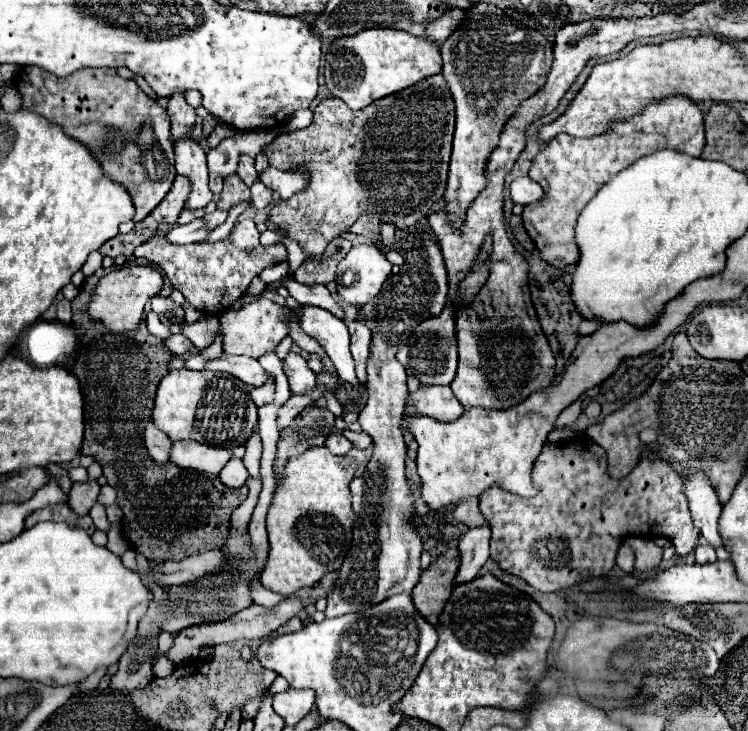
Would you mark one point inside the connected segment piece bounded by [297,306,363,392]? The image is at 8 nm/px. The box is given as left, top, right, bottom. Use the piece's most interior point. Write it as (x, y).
(330, 332)

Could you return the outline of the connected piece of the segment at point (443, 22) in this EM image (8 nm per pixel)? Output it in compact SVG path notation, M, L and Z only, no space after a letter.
M449 8L441 18L433 20L427 26L427 36L431 36L435 44L443 44L453 34L453 30L463 22L463 18L465 18L465 10Z

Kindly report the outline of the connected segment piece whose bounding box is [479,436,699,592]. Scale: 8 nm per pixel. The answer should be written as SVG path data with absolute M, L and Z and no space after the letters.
M579 436L567 442L545 444L535 470L533 480L541 488L533 498L513 496L499 486L493 486L481 496L479 510L491 524L491 558L501 570L523 578L529 586L541 592L557 592L569 588L583 578L605 576L615 566L617 544L631 532L641 532L647 538L669 538L677 556L687 556L699 540L699 530L693 526L687 498L681 490L681 476L661 458L643 458L625 478L615 480L607 474L607 454L587 436Z

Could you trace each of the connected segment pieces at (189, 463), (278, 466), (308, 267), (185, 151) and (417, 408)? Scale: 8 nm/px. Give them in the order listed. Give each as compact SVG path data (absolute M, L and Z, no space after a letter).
M179 440L173 446L171 460L179 468L191 468L205 474L219 474L221 468L231 460L231 450L213 448L195 440Z
M307 408L301 416L281 432L277 442L277 456L275 456L275 480L285 474L285 466L291 458L303 454L307 448L323 446L327 436L335 430L335 416L327 408Z
M337 236L335 240L329 242L327 250L321 256L311 256L307 258L293 278L301 284L329 284L335 280L335 270L337 264L343 260L343 256L351 250L351 242L343 236Z
M183 138L175 144L175 168L179 176L189 178L191 194L185 202L185 210L201 210L213 198L207 186L207 160L203 148L193 138Z
M421 384L417 392L409 394L409 400L413 410L407 404L407 416L419 414L419 416L433 418L437 422L451 422L461 418L461 414L465 412L449 386Z

